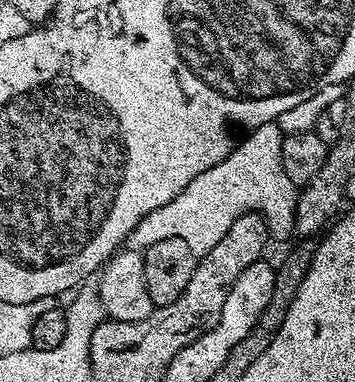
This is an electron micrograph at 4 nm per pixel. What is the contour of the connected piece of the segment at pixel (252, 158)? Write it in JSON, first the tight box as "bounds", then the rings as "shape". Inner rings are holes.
{"bounds":[128,122,299,257],"shape":[[[276,122],[259,125],[259,129],[249,132],[222,163],[207,169],[207,173],[199,173],[199,177],[167,205],[147,213],[130,233],[128,246],[144,249],[155,245],[155,241],[179,237],[193,255],[200,257],[219,245],[219,237],[229,232],[238,217],[250,213],[260,214],[272,238],[273,235],[277,239],[292,236],[299,189],[291,177],[287,177],[287,169],[283,169],[281,150],[284,140]]]}

